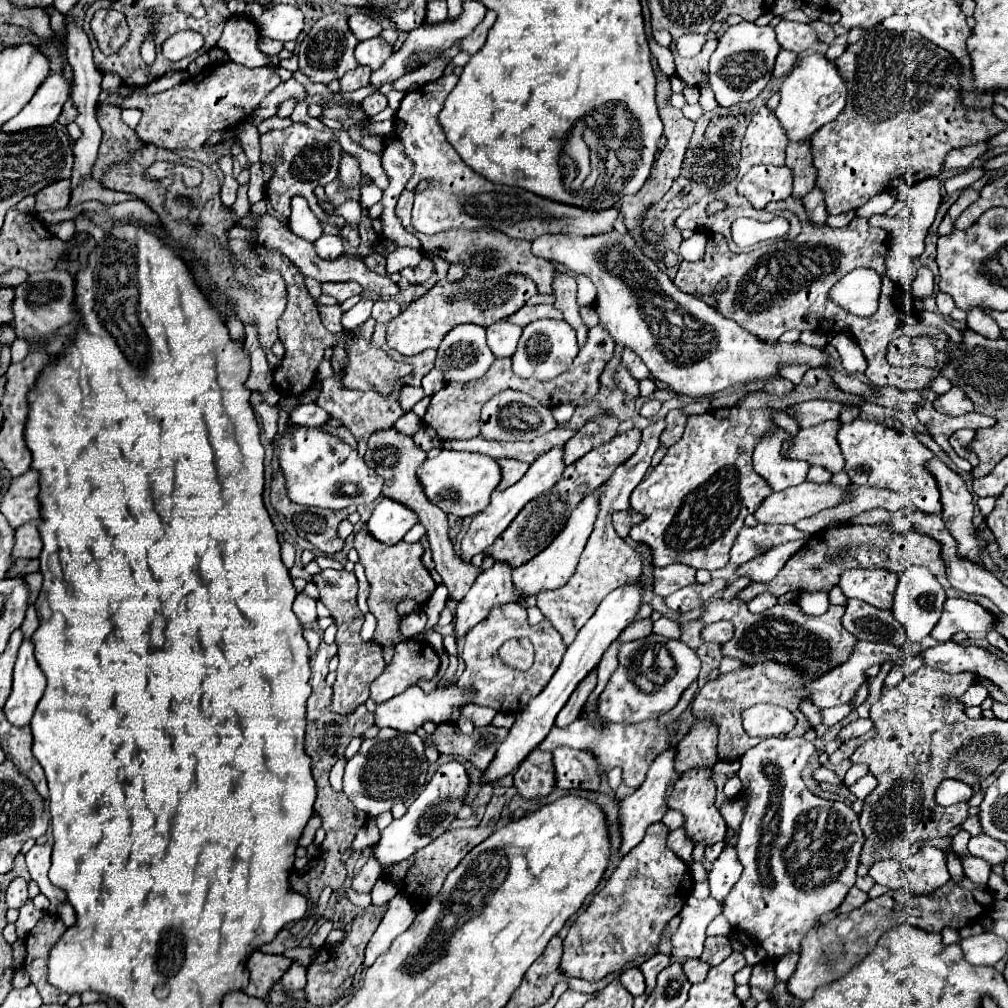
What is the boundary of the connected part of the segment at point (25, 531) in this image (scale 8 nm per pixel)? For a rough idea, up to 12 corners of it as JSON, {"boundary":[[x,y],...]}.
{"boundary":[[41,519],[21,525],[15,533],[13,557],[35,559],[43,549]]}

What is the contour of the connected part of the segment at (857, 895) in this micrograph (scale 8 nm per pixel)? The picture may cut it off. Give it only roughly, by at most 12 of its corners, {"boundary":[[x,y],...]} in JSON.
{"boundary":[[853,887],[837,913],[849,913],[861,907],[869,897]]}

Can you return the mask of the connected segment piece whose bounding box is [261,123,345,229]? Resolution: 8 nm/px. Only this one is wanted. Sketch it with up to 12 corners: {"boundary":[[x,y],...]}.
{"boundary":[[305,123],[261,135],[275,167],[265,197],[285,219],[303,195],[319,221],[343,229],[315,197],[337,177],[341,145]]}

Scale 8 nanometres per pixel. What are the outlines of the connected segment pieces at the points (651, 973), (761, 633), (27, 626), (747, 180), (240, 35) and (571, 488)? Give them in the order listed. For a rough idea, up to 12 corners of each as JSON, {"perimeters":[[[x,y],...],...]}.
{"perimeters":[[[655,953],[641,971],[645,975],[647,993],[655,987],[657,973],[669,965],[671,955]],[[735,595],[709,601],[735,657],[777,661],[813,681],[843,665],[857,639],[843,605],[821,617],[785,603],[755,615]],[[27,607],[21,631],[25,637],[31,637],[39,627],[35,607]],[[757,165],[737,185],[753,207],[791,195],[791,169]],[[245,15],[225,23],[217,43],[229,59],[263,67],[267,57],[257,47],[257,27]],[[641,429],[567,465],[487,549],[513,567],[565,527],[577,503],[635,453]]]}

